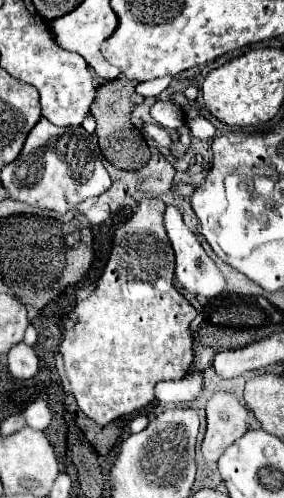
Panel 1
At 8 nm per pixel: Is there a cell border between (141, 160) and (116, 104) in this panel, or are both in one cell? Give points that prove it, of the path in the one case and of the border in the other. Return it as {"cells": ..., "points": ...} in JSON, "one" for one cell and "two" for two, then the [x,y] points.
{"cells":"one","points":[[126,132]]}

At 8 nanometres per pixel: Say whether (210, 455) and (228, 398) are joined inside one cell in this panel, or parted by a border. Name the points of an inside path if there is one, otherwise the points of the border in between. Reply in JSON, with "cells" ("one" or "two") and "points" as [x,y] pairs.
{"cells":"one","points":[[213,422]]}

